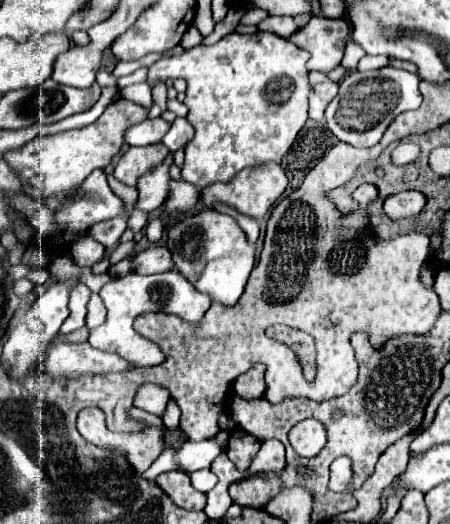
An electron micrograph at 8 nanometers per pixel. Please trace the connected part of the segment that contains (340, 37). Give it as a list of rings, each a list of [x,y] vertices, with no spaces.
[[[313,17],[305,27],[293,33],[289,41],[311,53],[307,61],[309,71],[329,73],[343,59],[347,35],[351,35],[351,23],[347,23],[347,19]]]

